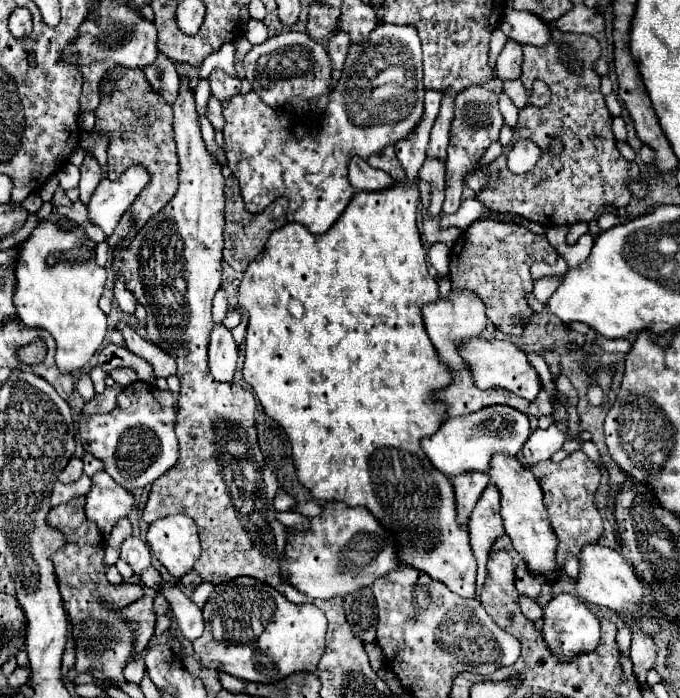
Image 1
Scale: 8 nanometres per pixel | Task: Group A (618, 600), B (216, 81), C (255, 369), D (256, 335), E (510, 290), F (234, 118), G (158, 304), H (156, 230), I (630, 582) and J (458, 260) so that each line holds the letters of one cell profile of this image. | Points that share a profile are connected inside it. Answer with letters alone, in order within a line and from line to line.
A I
B
C D
E J
F
G H

